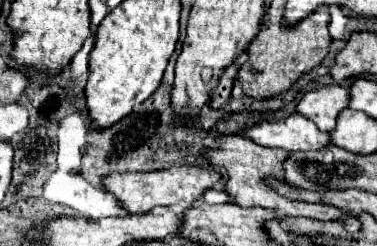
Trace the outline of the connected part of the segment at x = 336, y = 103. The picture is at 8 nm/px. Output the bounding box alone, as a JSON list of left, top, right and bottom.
[298,84,348,132]

